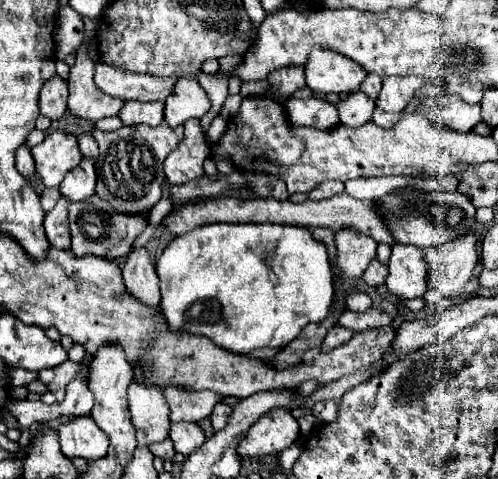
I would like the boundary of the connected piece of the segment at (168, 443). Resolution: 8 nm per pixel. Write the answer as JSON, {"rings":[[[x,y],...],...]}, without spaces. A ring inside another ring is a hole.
{"rings":[[[166,438],[164,442],[156,442],[150,446],[150,452],[158,458],[164,458],[164,460],[172,460],[174,458],[174,444],[170,438]]]}

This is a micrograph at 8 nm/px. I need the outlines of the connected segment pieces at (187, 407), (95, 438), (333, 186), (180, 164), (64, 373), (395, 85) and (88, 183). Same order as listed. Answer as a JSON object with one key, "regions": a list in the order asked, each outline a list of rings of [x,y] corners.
{"regions":[[[[166,386],[164,396],[170,406],[170,422],[200,422],[208,418],[222,396],[210,390],[194,392],[178,386]]],[[[80,416],[60,426],[58,436],[60,450],[68,458],[98,460],[106,456],[106,450],[110,446],[108,436],[96,426],[96,422],[90,416]]],[[[330,180],[330,182],[320,184],[320,188],[314,188],[314,190],[310,192],[310,198],[322,200],[322,198],[332,198],[332,196],[342,194],[342,192],[344,192],[344,184],[336,182],[336,180]]],[[[188,120],[184,124],[184,138],[176,150],[164,160],[164,174],[170,184],[186,184],[204,174],[202,162],[210,154],[210,146],[204,142],[200,122]]],[[[68,360],[64,364],[56,366],[56,368],[40,370],[38,376],[40,376],[40,382],[44,382],[50,388],[50,392],[56,396],[57,402],[62,402],[64,400],[64,390],[68,386],[68,382],[76,376],[78,370],[80,370],[80,364]]],[[[418,76],[384,78],[384,86],[378,94],[376,104],[386,112],[402,112],[408,102],[422,90],[422,84],[426,84],[426,80]]],[[[82,160],[80,166],[66,174],[58,190],[68,202],[80,202],[90,198],[94,194],[94,188],[96,188],[94,160]]]]}

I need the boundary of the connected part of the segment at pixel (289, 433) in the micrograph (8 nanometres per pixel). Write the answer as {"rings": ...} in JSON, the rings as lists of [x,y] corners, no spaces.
{"rings":[[[276,408],[270,416],[262,416],[246,432],[238,444],[238,458],[258,458],[266,454],[278,454],[298,440],[300,428],[296,418],[286,408]]]}

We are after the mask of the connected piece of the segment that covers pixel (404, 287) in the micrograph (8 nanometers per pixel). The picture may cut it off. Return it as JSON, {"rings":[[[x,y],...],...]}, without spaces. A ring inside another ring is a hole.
{"rings":[[[396,244],[388,270],[386,286],[398,298],[422,298],[428,290],[428,264],[420,248]]]}

